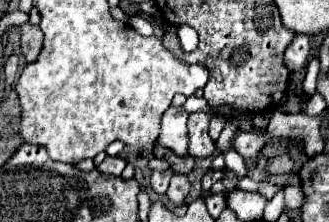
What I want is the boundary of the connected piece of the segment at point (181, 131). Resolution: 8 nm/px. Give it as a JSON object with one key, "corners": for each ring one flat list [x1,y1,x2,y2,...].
{"corners":[[169,107,161,119,161,135,157,143,169,147,179,157,187,157,187,111,183,107]]}

